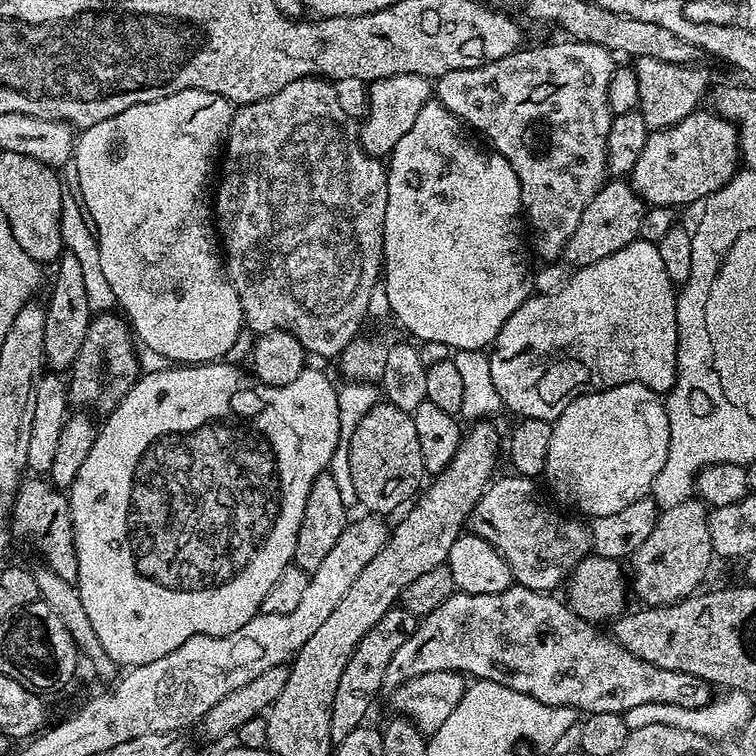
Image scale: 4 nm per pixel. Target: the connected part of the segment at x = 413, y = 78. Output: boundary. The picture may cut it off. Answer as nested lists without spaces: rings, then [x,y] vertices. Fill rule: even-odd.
[[[398,74],[390,78],[371,81],[368,88],[368,117],[358,128],[360,146],[366,154],[377,158],[387,157],[398,146],[399,140],[407,134],[418,118],[422,106],[433,99],[434,84],[427,76]]]

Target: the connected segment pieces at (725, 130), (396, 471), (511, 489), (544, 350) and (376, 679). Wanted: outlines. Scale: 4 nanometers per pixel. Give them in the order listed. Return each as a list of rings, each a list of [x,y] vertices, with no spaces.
[[[697,110],[674,126],[649,131],[646,144],[632,167],[630,183],[632,191],[645,205],[675,209],[676,204],[707,200],[710,194],[730,182],[740,163],[735,126],[711,110]]]
[[[377,401],[377,404],[375,404],[370,410],[366,412],[366,417],[362,418],[362,421],[358,422],[357,429],[354,430],[354,434],[351,435],[351,441],[346,445],[346,451],[348,451],[350,454],[350,476],[353,479],[357,503],[360,506],[363,505],[366,508],[364,510],[368,511],[369,513],[378,516],[386,516],[386,513],[394,511],[404,502],[407,501],[406,503],[409,503],[417,495],[417,492],[423,485],[422,478],[425,477],[426,473],[424,471],[424,463],[422,462],[422,450],[419,449],[418,430],[415,429],[411,413],[398,409],[388,401]]]
[[[511,474],[493,479],[487,490],[482,494],[482,498],[474,506],[471,516],[468,518],[467,527],[471,535],[478,538],[486,538],[512,571],[513,581],[521,584],[523,588],[529,588],[535,592],[546,592],[549,594],[557,591],[556,587],[563,585],[571,576],[572,571],[578,566],[578,562],[589,555],[590,552],[590,532],[576,520],[571,520],[568,516],[563,516],[560,512],[555,512],[546,501],[540,497],[540,492],[536,489],[537,481],[531,476],[521,476]]]
[[[642,239],[630,242],[630,246],[622,246],[622,250],[614,250],[614,254],[602,258],[593,264],[585,264],[577,267],[576,272],[567,277],[564,283],[555,292],[533,294],[529,296],[510,318],[502,326],[495,340],[490,345],[487,353],[490,375],[493,378],[494,390],[497,391],[501,405],[505,409],[517,412],[517,417],[526,420],[556,421],[562,410],[566,409],[572,399],[588,392],[604,391],[610,387],[622,386],[623,383],[641,383],[650,390],[659,394],[666,394],[674,386],[676,381],[676,351],[678,350],[678,318],[676,317],[676,298],[678,295],[677,285],[673,284],[670,274],[666,274],[666,266],[662,262],[662,254],[658,254],[658,244],[651,244]]]
[[[397,606],[386,610],[386,614],[382,614],[374,626],[370,626],[362,642],[358,642],[354,654],[350,654],[350,662],[346,662],[346,670],[342,670],[342,682],[338,682],[338,691],[334,694],[334,706],[330,714],[330,738],[333,745],[340,744],[346,734],[365,723],[364,715],[371,710],[376,695],[384,688],[386,666],[390,666],[390,658],[394,658],[398,646],[402,646],[402,642],[414,634],[417,623],[417,616],[410,614],[410,610]]]

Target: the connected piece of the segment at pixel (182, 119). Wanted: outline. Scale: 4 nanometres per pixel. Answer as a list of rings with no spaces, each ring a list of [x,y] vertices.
[[[182,90],[178,94],[170,94],[166,98],[158,98],[154,102],[146,102],[138,106],[130,106],[130,110],[122,110],[122,114],[114,114],[114,118],[106,118],[106,122],[98,122],[94,126],[83,129],[79,133],[78,139],[74,144],[74,165],[76,164],[76,176],[74,175],[74,184],[78,189],[79,199],[82,201],[83,210],[95,231],[95,236],[98,244],[99,257],[102,262],[103,275],[106,282],[110,282],[110,287],[114,290],[114,298],[118,305],[119,311],[130,321],[130,327],[134,333],[135,339],[141,345],[144,344],[152,352],[157,352],[160,356],[165,356],[165,361],[175,362],[180,366],[191,366],[194,364],[206,364],[209,362],[219,361],[221,358],[227,357],[228,351],[234,346],[234,342],[245,331],[246,325],[244,315],[242,314],[242,302],[238,302],[238,294],[234,290],[234,286],[228,280],[225,261],[222,259],[222,248],[218,243],[218,233],[214,223],[214,172],[212,176],[212,159],[217,159],[218,153],[221,151],[222,145],[225,143],[228,128],[232,124],[232,113],[234,105],[226,98],[222,98],[222,94],[210,94],[206,90]]]

